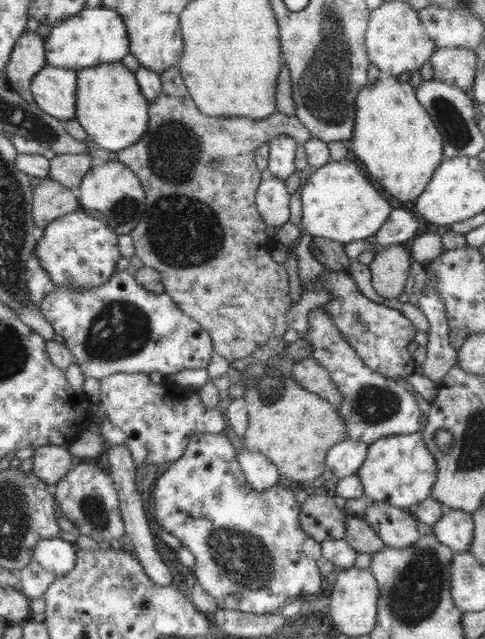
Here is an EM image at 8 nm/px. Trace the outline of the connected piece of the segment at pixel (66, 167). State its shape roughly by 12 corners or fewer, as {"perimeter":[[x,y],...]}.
{"perimeter":[[59,154],[48,178],[76,191],[91,155]]}

